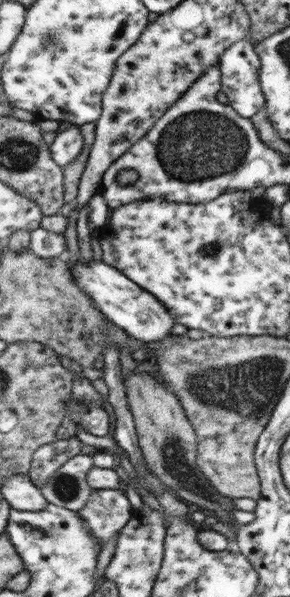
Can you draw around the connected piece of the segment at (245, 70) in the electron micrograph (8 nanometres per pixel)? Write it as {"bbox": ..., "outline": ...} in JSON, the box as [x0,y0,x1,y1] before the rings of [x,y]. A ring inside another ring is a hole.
{"bbox":[220,37,266,119],"outline":[[[249,37],[234,42],[220,55],[221,91],[228,97],[228,105],[243,118],[252,119],[266,105],[261,90],[261,60]]]}

